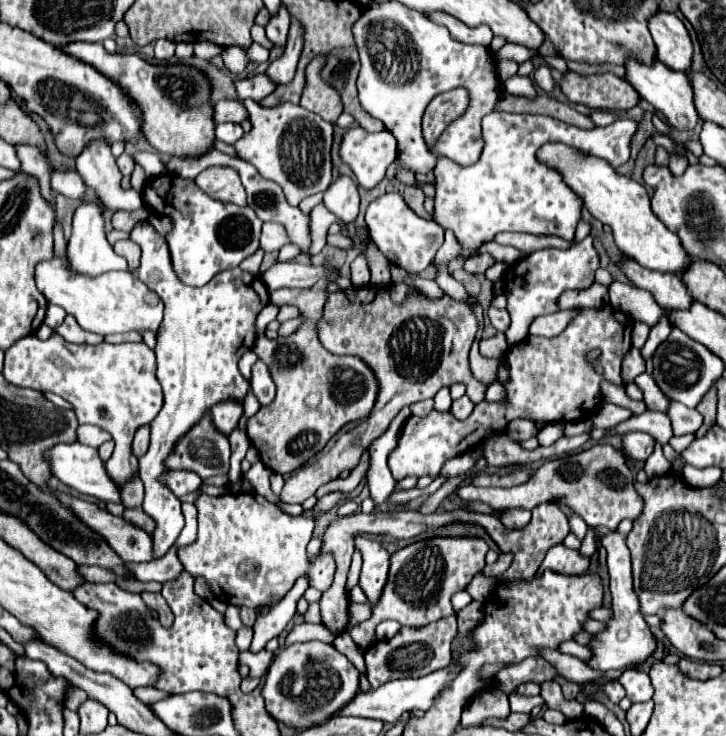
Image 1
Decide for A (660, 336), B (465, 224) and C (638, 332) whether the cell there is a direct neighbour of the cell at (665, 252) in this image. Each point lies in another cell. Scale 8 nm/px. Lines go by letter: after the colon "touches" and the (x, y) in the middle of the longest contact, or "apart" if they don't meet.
A: apart
B: touches (560, 174)
C: apart

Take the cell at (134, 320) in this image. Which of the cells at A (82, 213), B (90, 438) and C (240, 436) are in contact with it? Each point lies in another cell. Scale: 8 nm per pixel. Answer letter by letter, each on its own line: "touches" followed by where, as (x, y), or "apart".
A: touches (91, 275)
B: apart
C: apart

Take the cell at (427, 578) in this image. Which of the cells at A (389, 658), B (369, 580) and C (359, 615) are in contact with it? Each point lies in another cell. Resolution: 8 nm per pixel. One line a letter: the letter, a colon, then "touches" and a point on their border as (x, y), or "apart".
A: touches (428, 623)
B: touches (386, 580)
C: touches (365, 621)

